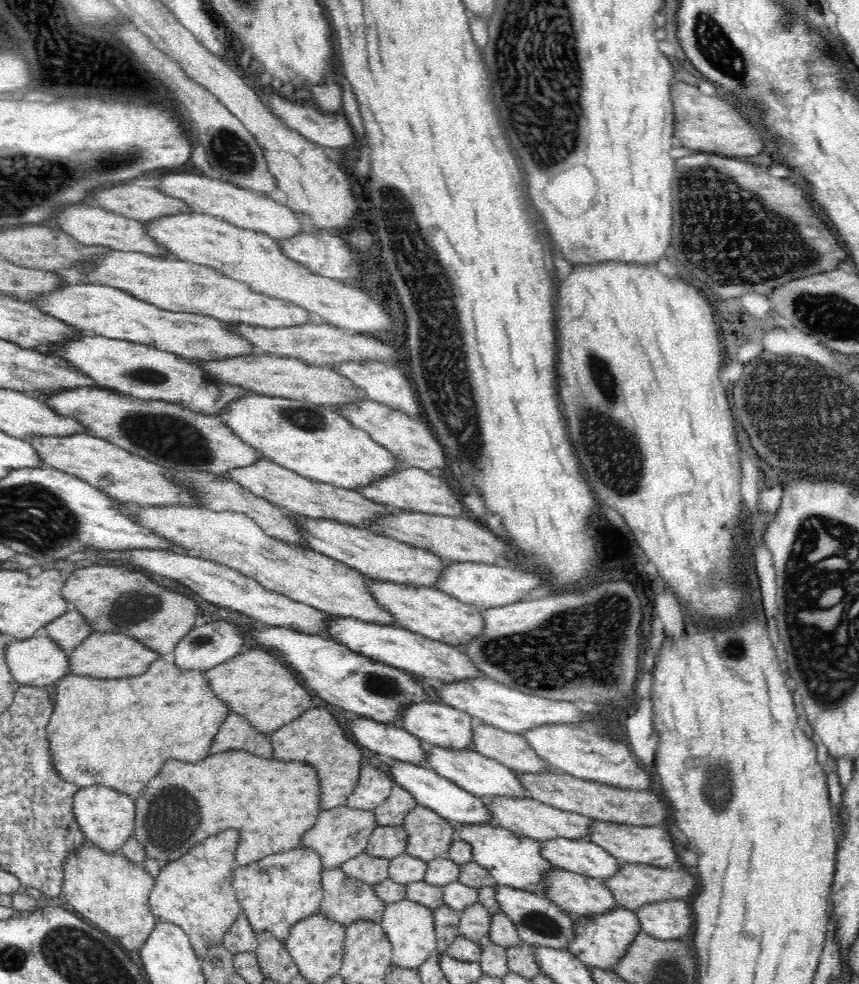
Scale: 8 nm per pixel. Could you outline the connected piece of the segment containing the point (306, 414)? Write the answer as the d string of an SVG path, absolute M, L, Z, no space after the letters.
M251 392L232 400L218 416L264 458L306 478L338 488L358 491L401 468L401 462L390 450L329 406Z

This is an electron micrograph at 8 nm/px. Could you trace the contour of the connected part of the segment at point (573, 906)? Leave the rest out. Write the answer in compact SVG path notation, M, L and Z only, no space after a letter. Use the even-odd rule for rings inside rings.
M558 867L544 876L543 894L572 916L590 918L620 906L603 880Z

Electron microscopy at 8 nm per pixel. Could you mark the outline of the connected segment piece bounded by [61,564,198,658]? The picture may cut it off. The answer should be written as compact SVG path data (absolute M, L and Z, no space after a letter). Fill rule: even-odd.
M92 564L65 576L62 596L76 608L96 633L121 633L138 639L163 658L170 658L176 644L193 630L198 614L194 600L158 586L148 576L126 566Z

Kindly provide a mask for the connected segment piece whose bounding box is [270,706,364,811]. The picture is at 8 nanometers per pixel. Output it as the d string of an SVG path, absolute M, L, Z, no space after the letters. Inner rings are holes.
M309 708L292 722L270 734L272 757L282 761L302 761L313 766L320 783L320 810L344 805L358 784L363 767L362 752L348 740L338 720L326 708Z

